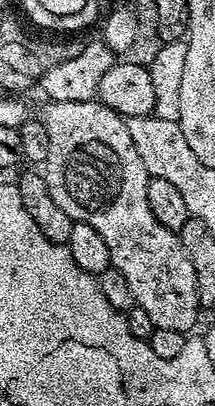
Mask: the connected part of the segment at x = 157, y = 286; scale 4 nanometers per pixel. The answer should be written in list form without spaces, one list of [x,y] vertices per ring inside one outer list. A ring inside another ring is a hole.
[[[98,99],[87,102],[49,102],[46,105],[39,112],[39,118],[43,126],[47,126],[47,158],[43,175],[47,190],[51,190],[51,198],[55,198],[55,203],[73,221],[99,230],[103,242],[107,242],[112,267],[118,268],[123,278],[127,278],[134,305],[147,310],[154,328],[192,333],[199,313],[195,266],[191,266],[191,258],[187,258],[187,250],[183,250],[180,235],[167,230],[167,226],[156,220],[155,214],[151,214],[151,206],[147,206],[150,174],[147,166],[143,166],[143,158],[139,158],[135,142],[131,142],[126,117],[103,106]]]

